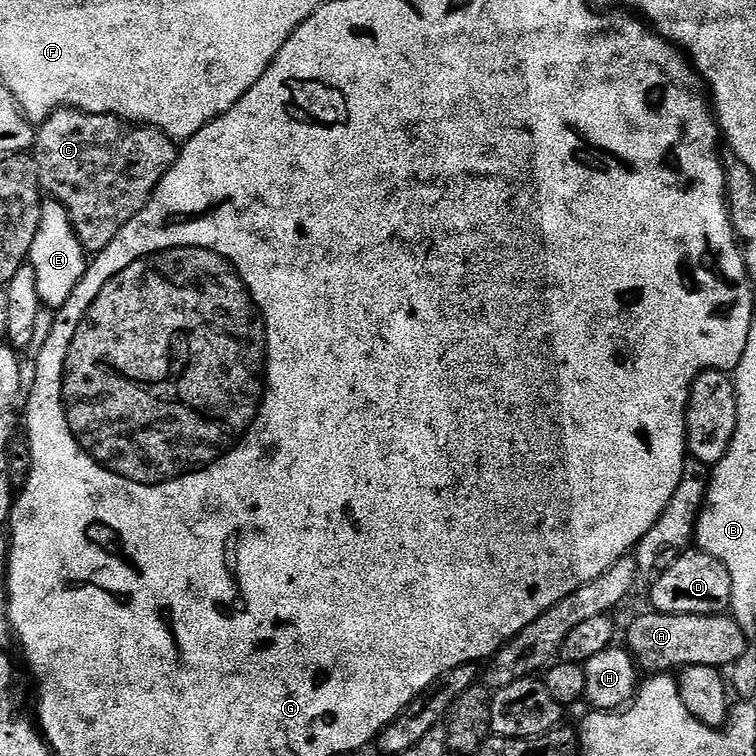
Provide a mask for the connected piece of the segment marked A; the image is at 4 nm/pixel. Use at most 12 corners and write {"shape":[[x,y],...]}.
{"shape":[[645,611],[626,647],[648,674],[727,669],[749,637],[731,615]]}

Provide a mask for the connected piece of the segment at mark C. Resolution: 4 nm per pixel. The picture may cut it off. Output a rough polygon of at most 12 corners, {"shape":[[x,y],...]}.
{"shape":[[60,108],[36,128],[41,189],[85,253],[118,238],[178,144]]}

